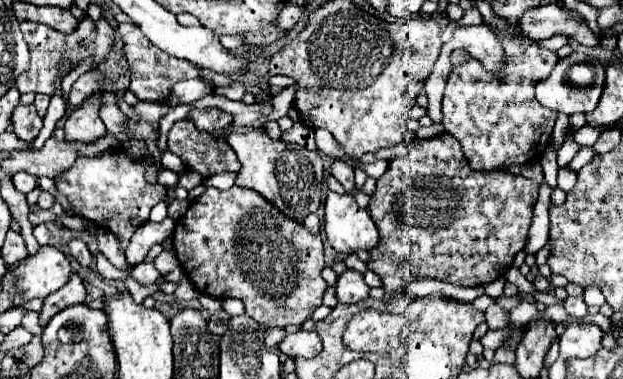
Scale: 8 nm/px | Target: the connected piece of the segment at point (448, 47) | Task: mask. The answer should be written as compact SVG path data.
M456 27L454 39L444 45L444 51L452 51L456 47L466 49L472 57L482 61L490 73L502 73L500 63L502 63L502 43L496 39L496 35L486 27Z

